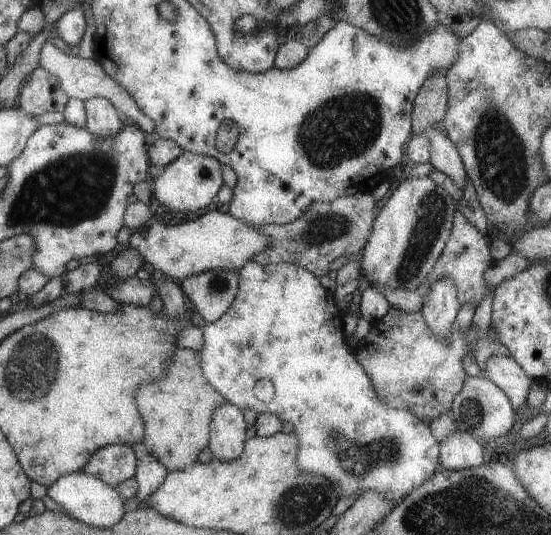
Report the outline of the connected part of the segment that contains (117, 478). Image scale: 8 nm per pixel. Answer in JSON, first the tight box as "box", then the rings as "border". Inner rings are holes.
{"box":[80,444,137,488],"border":[[[108,444],[96,451],[80,472],[96,476],[115,488],[135,474],[137,465],[134,448],[128,444]]]}

